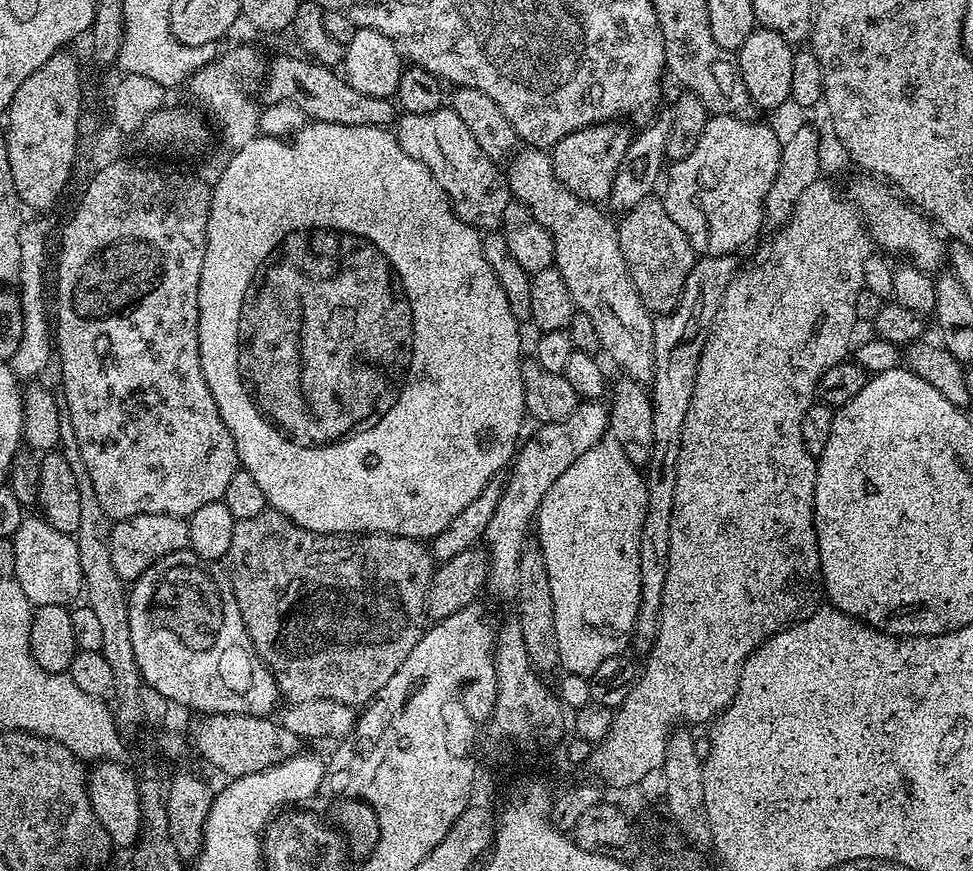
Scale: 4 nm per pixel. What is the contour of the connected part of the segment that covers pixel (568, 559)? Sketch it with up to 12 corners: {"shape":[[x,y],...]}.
{"shape":[[605,438],[542,498],[560,668],[627,653],[643,471]]}

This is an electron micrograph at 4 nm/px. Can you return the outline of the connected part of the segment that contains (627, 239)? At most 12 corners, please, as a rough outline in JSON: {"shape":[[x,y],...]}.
{"shape":[[663,199],[619,221],[634,290],[672,312],[698,254]]}

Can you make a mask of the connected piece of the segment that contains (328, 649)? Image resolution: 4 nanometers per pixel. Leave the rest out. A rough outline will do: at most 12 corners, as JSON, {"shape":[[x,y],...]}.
{"shape":[[275,508],[225,554],[293,705],[369,703],[426,631],[423,540]]}

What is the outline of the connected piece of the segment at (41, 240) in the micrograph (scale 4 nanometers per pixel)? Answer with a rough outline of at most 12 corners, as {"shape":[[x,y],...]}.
{"shape":[[25,219],[16,286],[22,339],[9,360],[22,380],[54,354],[46,266],[52,222]]}

